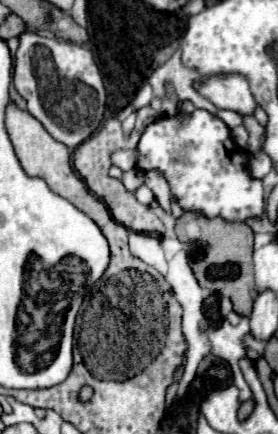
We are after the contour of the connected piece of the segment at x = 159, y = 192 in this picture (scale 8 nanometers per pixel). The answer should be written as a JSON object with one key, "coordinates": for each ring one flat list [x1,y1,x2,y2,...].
{"coordinates":[[144,173,146,177,146,185,154,191,156,195,156,201,168,211,168,181,164,181,164,177,160,177,160,173]]}

